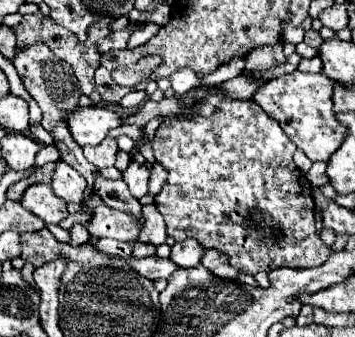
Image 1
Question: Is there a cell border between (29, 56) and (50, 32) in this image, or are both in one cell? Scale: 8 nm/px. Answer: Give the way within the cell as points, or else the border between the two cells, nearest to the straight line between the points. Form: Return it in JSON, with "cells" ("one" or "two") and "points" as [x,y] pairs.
{"cells":"two","points":[[17,46],[21,49],[34,43],[45,43],[48,45],[54,55],[57,55],[60,59],[66,61],[68,65],[72,66],[83,96]]}

